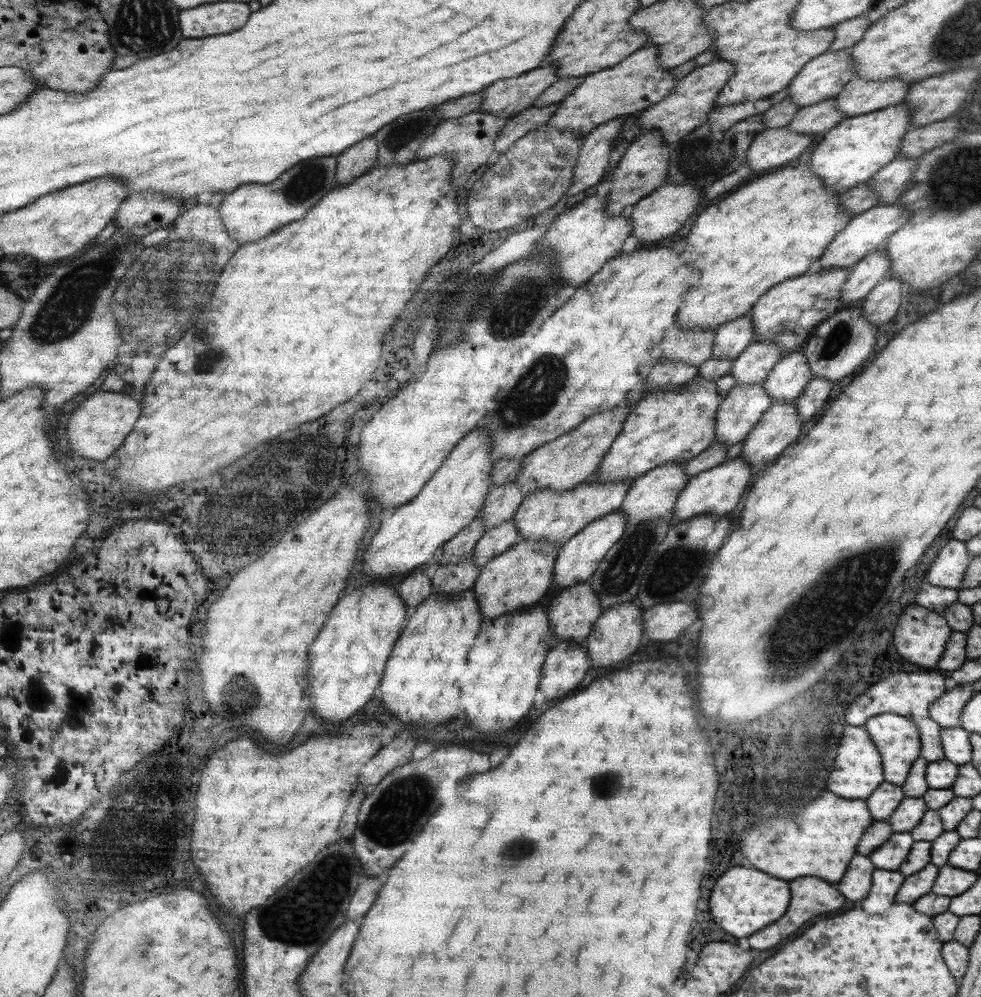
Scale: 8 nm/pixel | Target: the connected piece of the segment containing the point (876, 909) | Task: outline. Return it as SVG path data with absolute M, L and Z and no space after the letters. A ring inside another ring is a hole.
M876 870L872 876L872 890L868 898L862 902L862 908L872 914L882 914L888 906L894 904L894 898L899 894L898 888L904 884L905 876L899 871Z

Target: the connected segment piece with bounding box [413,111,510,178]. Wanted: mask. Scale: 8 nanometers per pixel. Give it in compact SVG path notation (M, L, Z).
M478 111L466 114L466 116L443 120L432 131L432 135L422 142L413 160L426 160L430 156L450 154L454 158L452 178L459 178L465 172L474 172L482 164L486 164L486 162L495 158L495 139L499 132L508 126L508 121L510 121L510 118L502 118L502 116L494 116L490 112Z

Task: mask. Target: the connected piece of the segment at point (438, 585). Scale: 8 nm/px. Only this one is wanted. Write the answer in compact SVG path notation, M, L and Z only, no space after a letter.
M473 556L456 565L440 566L431 579L433 592L444 595L470 591L480 571L481 568L473 562Z

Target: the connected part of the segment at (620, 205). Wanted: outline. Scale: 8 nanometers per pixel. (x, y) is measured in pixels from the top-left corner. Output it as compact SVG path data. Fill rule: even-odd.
M658 130L643 132L640 136L627 143L623 148L624 154L613 171L609 180L612 188L607 194L608 216L620 216L626 213L645 196L668 184L668 159L670 148L664 145Z

